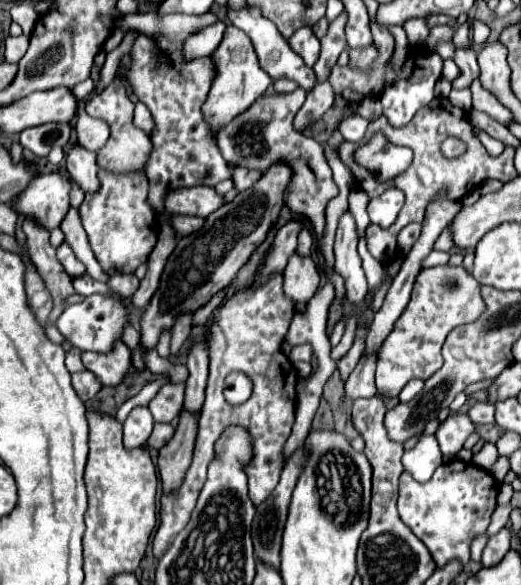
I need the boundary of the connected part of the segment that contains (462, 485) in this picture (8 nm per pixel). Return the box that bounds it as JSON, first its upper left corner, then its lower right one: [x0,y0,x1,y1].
[397,458,498,568]

